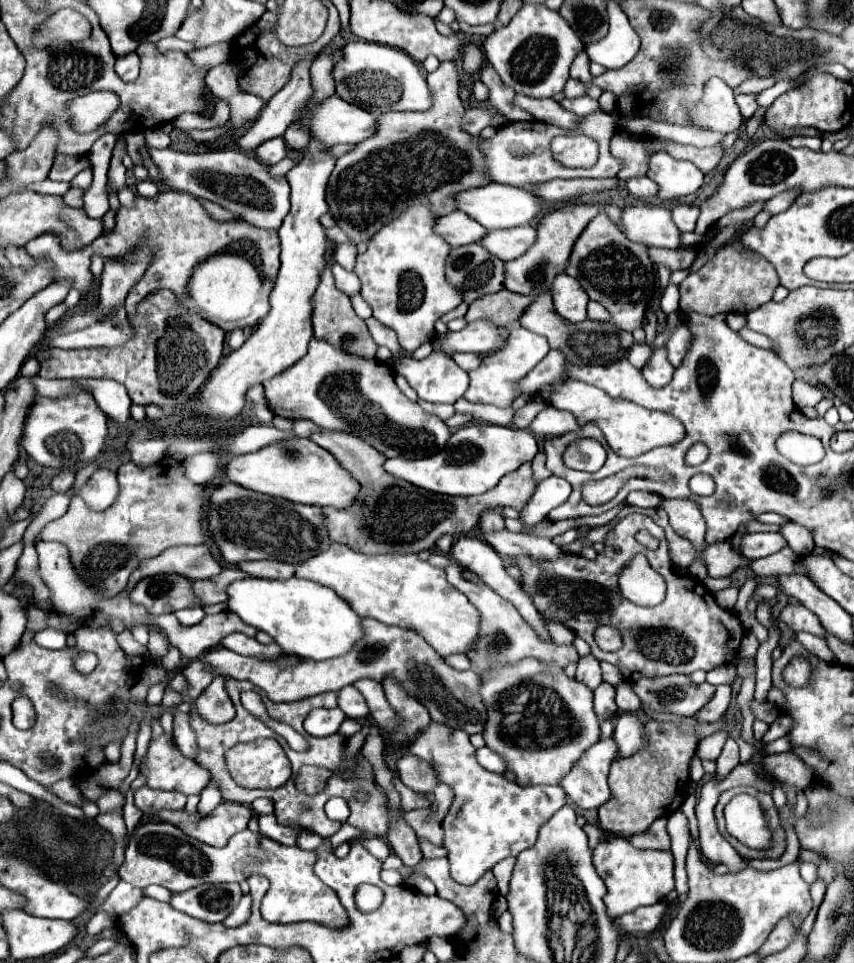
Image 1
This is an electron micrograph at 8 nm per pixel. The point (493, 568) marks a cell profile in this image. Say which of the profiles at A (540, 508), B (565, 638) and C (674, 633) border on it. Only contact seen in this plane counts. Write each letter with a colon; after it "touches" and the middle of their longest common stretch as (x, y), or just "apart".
A: apart
B: touches (548, 630)
C: touches (531, 600)

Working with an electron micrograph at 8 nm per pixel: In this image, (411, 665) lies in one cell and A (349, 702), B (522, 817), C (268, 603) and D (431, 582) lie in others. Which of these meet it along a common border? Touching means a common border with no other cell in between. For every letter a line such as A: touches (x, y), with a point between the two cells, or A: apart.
A: touches (345, 686)
B: touches (451, 726)
C: touches (328, 657)
D: touches (407, 629)

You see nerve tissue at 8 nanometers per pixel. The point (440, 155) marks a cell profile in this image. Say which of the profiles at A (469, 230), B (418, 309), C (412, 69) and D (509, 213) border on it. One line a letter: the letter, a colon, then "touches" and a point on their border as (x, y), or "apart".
A: touches (445, 214)
B: touches (402, 213)
C: touches (413, 110)
D: touches (465, 189)

